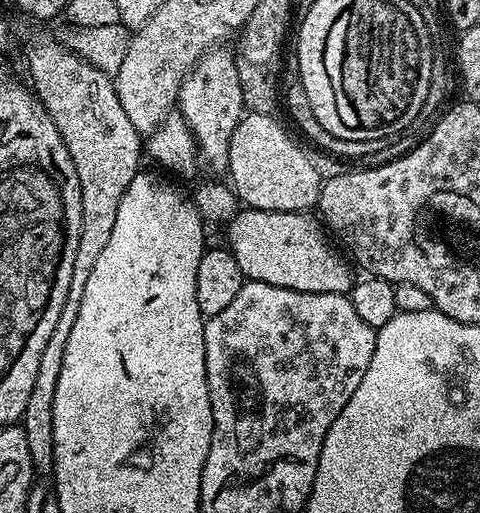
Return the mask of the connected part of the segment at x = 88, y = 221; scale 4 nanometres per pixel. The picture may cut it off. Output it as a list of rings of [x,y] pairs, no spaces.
[[[56,40],[34,41],[28,48],[28,72],[32,75],[31,83],[40,104],[48,111],[54,126],[58,126],[58,134],[62,134],[66,150],[70,150],[82,190],[82,234],[78,234],[78,251],[74,253],[70,290],[66,290],[66,302],[62,302],[62,314],[58,314],[58,323],[50,333],[50,342],[46,342],[46,347],[42,349],[30,399],[18,421],[20,427],[26,430],[33,469],[39,475],[41,472],[51,477],[54,472],[54,393],[58,391],[58,374],[62,374],[62,358],[66,358],[66,341],[70,338],[70,330],[74,330],[78,310],[82,306],[82,294],[94,270],[94,262],[98,262],[106,242],[110,242],[122,194],[126,194],[126,186],[130,186],[136,173],[141,171],[142,133],[134,130],[130,118],[126,118],[122,102],[118,102],[113,77],[95,68],[63,43],[60,45]]]

